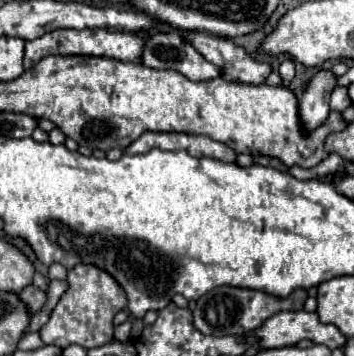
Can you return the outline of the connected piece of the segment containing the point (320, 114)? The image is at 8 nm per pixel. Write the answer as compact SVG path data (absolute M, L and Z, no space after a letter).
M320 70L300 98L300 120L306 130L320 126L330 114L330 94L336 88L338 76L332 70Z

